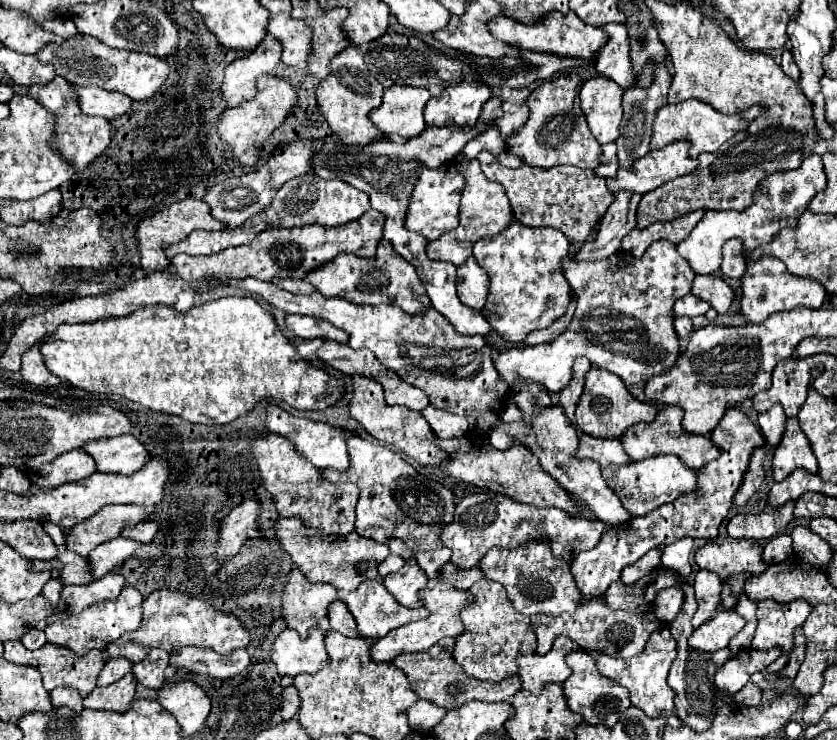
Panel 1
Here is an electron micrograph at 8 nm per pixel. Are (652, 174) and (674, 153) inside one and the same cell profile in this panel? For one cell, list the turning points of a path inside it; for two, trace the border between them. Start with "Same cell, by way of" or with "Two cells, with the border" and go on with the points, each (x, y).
Same cell, by way of (657, 173)

